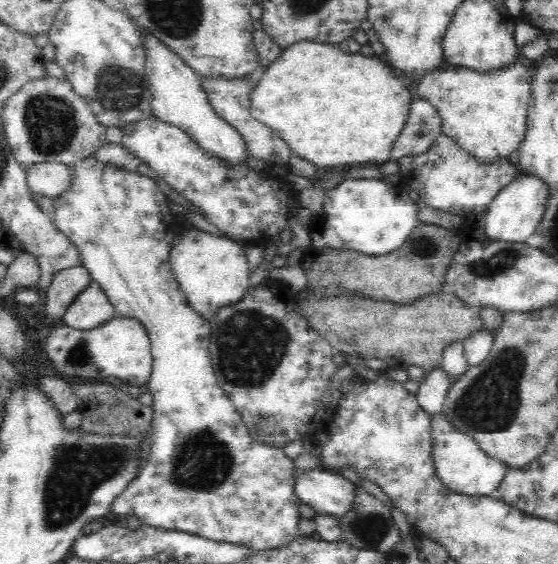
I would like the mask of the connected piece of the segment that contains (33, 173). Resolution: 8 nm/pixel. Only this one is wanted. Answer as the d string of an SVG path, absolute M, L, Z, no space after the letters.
M39 162L23 167L28 190L34 196L55 199L68 190L71 169L60 162Z

